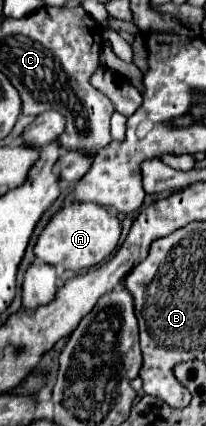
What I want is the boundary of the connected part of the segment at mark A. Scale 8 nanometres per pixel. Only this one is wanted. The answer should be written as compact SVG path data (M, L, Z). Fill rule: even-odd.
M64 203L64 207L52 217L48 227L40 233L34 253L48 265L60 265L68 271L86 271L106 261L118 245L120 221L110 209L96 207L96 203Z

